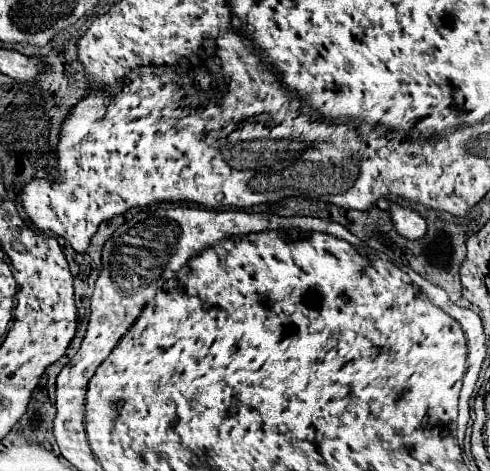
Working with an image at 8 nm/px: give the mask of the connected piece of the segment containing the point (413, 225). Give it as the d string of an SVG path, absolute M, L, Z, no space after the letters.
M391 205L391 219L395 223L395 229L401 237L409 241L417 241L425 237L427 223L421 215L417 215L411 207L401 207L401 205Z

